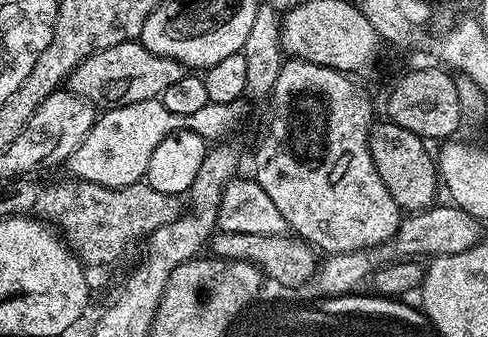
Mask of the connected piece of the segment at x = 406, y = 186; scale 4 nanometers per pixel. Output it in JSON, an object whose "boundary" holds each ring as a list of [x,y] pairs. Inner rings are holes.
{"boundary":[[[389,122],[375,123],[370,130],[370,153],[372,162],[384,182],[388,186],[388,194],[392,194],[403,213],[422,212],[435,203],[434,195],[440,192],[440,181],[435,161],[426,153],[427,141],[412,134],[412,130],[404,130],[404,126]]]}

